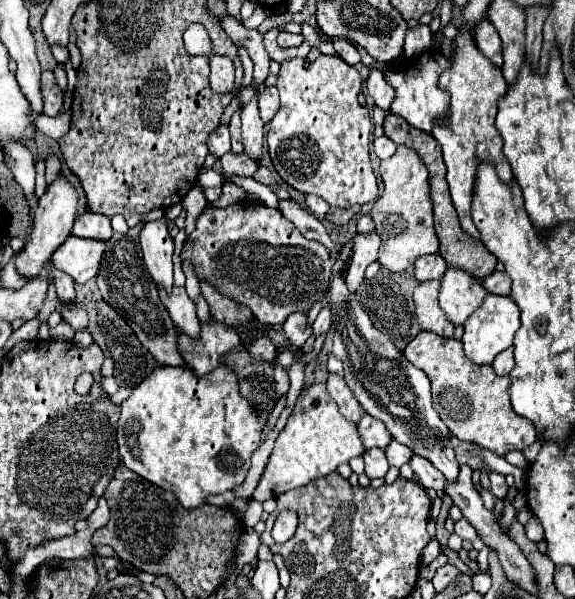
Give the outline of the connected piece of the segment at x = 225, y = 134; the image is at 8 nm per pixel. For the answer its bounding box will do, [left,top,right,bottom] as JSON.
[207,127,231,157]

